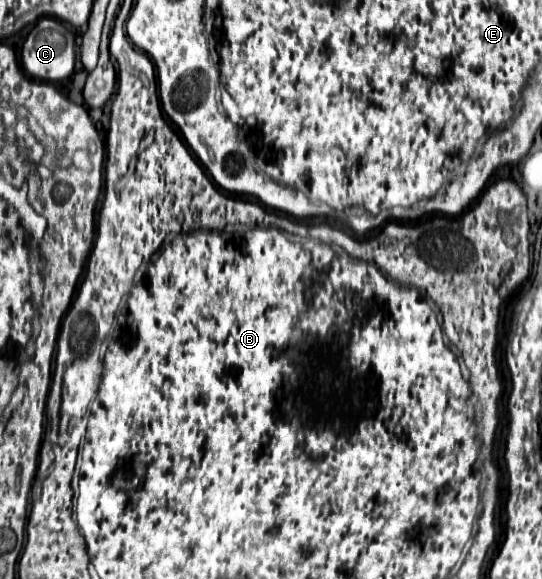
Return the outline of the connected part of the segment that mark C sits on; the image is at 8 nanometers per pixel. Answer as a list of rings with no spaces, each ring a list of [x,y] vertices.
[[[42,17],[30,31],[21,49],[20,62],[23,70],[40,81],[62,81],[72,75],[76,63],[76,43],[74,35],[54,17]]]

